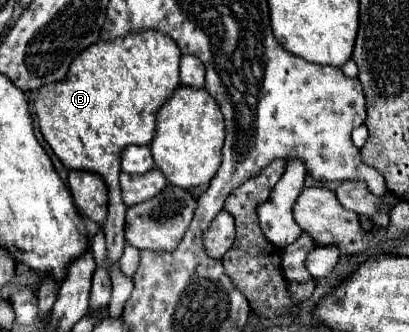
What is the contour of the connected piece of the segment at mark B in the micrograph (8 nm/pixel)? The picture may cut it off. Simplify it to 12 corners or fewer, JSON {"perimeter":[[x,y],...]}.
{"perimeter":[[159,30],[95,42],[33,100],[69,170],[109,188],[107,262],[89,312],[109,304],[127,206],[119,152],[149,144],[179,86]]}

